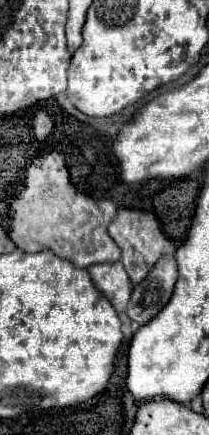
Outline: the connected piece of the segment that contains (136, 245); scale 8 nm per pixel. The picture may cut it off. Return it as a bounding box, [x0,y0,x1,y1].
[109,208,175,284]

